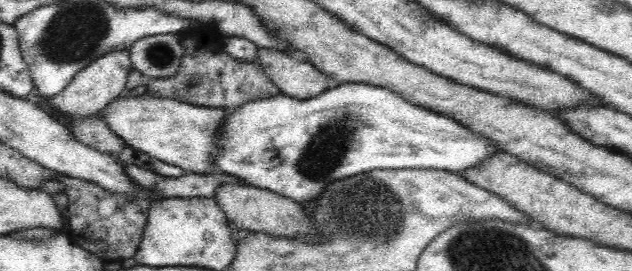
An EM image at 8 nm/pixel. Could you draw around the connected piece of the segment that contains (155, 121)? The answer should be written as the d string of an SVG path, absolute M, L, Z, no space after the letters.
M124 95L112 106L108 105L101 117L130 148L142 151L162 163L175 165L185 173L216 173L214 167L220 153L220 131L228 119L227 108L198 107L175 99L154 99L146 95L134 98Z

